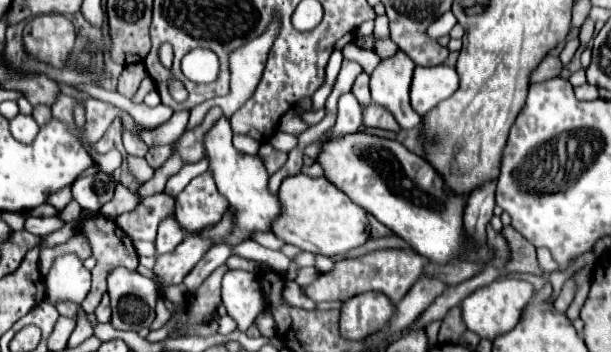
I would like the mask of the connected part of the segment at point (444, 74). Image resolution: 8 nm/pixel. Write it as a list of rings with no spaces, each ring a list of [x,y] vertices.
[[[446,64],[432,68],[418,66],[412,78],[410,102],[414,106],[414,112],[424,116],[438,102],[450,98],[456,90],[458,90],[458,74],[454,68]]]

